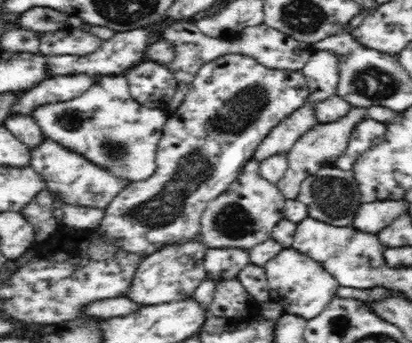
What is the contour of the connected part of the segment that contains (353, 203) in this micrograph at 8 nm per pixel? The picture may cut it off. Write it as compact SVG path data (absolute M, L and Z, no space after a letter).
M336 166L322 167L312 176L305 178L297 199L308 207L308 216L339 227L350 227L362 204L359 199L358 183L352 169L344 170Z

